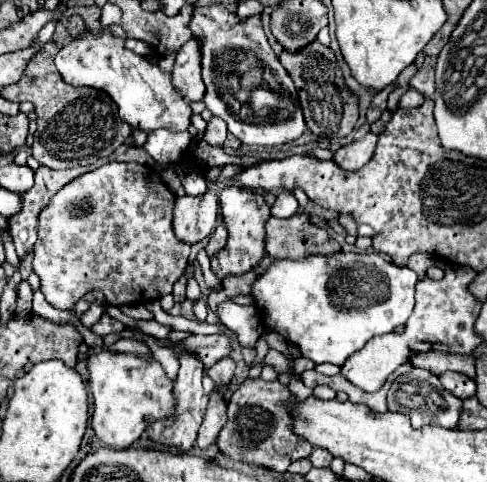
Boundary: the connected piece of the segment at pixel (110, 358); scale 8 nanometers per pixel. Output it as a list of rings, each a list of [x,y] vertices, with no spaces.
[[[88,352],[88,388],[92,394],[92,430],[110,448],[130,448],[156,420],[170,418],[176,410],[172,380],[154,356],[122,352]]]

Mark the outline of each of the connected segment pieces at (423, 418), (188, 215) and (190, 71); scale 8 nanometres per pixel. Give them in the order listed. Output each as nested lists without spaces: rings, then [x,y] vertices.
[[[414,368],[414,370],[398,376],[388,390],[388,410],[408,414],[414,428],[422,428],[426,424],[454,428],[460,418],[460,406],[462,406],[462,402],[454,394],[450,394],[448,390],[442,388],[438,376],[430,374],[428,370],[420,370],[420,368]]]
[[[208,190],[204,196],[176,198],[172,212],[174,234],[186,242],[196,244],[208,238],[220,220],[220,204],[216,192]]]
[[[190,38],[182,50],[176,54],[174,70],[172,70],[172,84],[174,88],[188,100],[202,100],[204,98],[204,82],[200,76],[200,58],[198,58],[198,42]]]

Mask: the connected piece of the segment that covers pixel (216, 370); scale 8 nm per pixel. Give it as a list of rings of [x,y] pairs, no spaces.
[[[226,356],[226,358],[222,358],[222,362],[216,362],[214,366],[210,366],[206,374],[208,374],[218,386],[230,384],[230,380],[232,380],[232,376],[234,376],[234,360]]]

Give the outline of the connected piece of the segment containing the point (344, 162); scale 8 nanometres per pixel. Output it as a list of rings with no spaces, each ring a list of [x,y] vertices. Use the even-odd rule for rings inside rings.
[[[368,132],[362,140],[358,142],[350,142],[342,148],[338,148],[332,156],[332,160],[342,168],[342,170],[360,170],[370,158],[372,158],[372,152],[374,152],[374,146],[378,142],[378,136]]]

